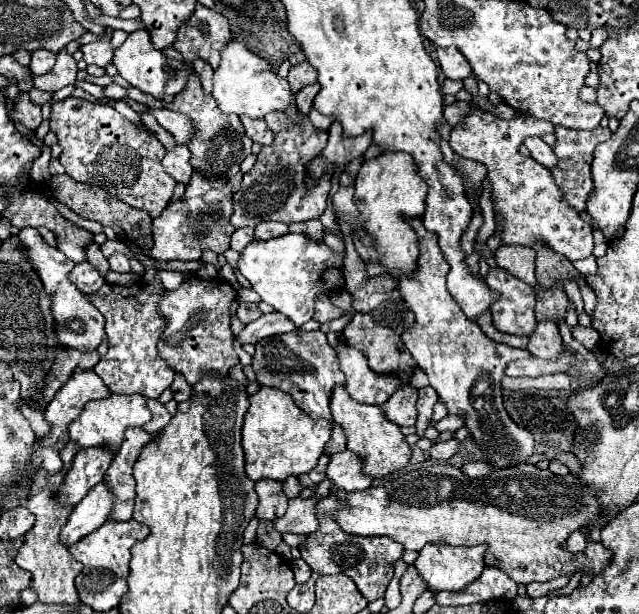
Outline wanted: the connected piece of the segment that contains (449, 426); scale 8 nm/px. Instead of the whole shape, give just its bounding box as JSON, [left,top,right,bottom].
[435,414,465,433]

